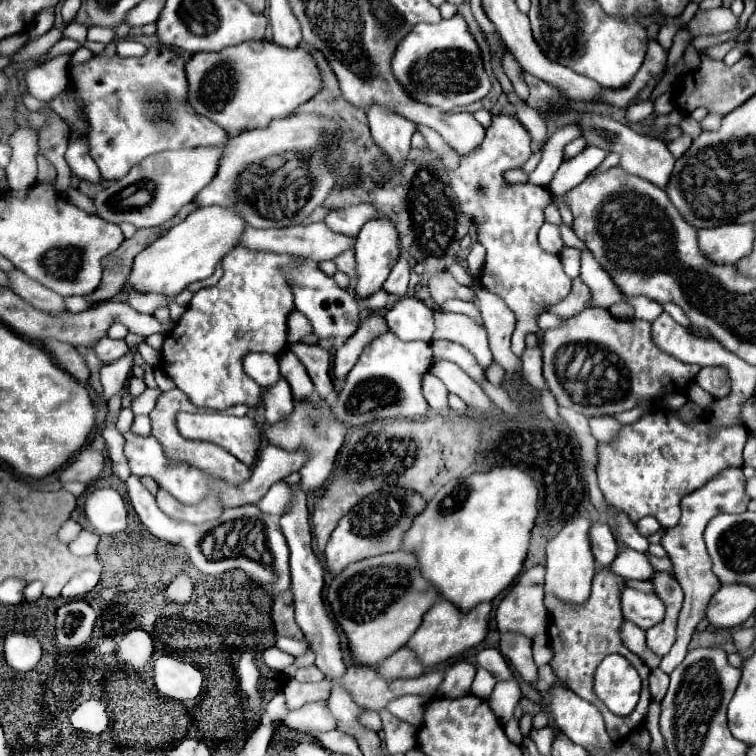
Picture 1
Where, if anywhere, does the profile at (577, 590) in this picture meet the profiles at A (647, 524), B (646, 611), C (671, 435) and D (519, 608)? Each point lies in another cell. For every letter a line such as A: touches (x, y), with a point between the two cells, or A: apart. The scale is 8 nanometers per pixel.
A: apart
B: apart
C: apart
D: touches (544, 579)

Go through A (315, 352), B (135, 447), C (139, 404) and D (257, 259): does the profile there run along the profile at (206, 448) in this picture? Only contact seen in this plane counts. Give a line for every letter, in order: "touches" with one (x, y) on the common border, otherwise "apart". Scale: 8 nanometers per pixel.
A: apart
B: touches (161, 446)
C: touches (155, 404)
D: touches (188, 397)

